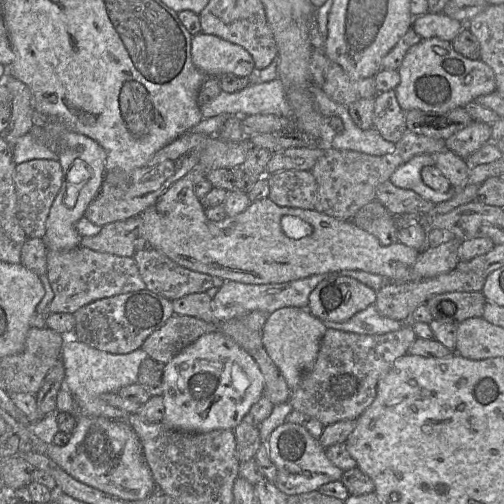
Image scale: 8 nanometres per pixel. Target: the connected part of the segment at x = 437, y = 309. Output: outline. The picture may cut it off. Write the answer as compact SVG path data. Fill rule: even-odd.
M447 292L434 295L425 305L434 321L459 324L469 318L482 317L487 299L480 292Z

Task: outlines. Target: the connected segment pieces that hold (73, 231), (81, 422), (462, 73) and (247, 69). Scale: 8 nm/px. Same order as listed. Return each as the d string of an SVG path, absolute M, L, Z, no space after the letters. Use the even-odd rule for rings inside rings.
M68 129L59 136L58 154L63 182L50 208L46 220L46 233L42 239L47 249L68 251L81 246L82 236L77 231L76 224L100 191L107 154L92 138Z
M76 415L75 417L77 421L75 430L70 435L69 442L65 446L45 443L32 432L29 446L25 447L23 451L34 451L44 454L76 480L122 500L143 500L155 492L156 484L145 459L142 444L136 432L126 421L87 415Z
M436 37L421 39L410 47L398 73L400 81L394 91L405 112L419 109L427 113L444 113L495 91L495 75L487 64L480 59L464 57L454 50L451 42Z
M199 32L191 41L191 57L193 64L208 77L220 77L223 74L233 74L238 77L248 77L255 69L251 54L243 47L224 40L216 35Z

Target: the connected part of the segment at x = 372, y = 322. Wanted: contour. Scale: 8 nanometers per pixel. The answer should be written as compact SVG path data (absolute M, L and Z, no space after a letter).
M370 305L349 320L341 323L323 321L327 329L351 332L362 335L381 335L399 330L404 323L387 318L379 313L376 306Z

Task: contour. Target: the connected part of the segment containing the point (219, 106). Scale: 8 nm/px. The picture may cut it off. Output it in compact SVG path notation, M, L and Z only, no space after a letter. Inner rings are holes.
M274 59L267 67L257 71L257 83L250 84L240 91L228 93L221 91L213 100L200 106L202 119L219 114L249 116L254 114L275 114L292 117L293 112L287 100L285 88L278 78L278 59Z

